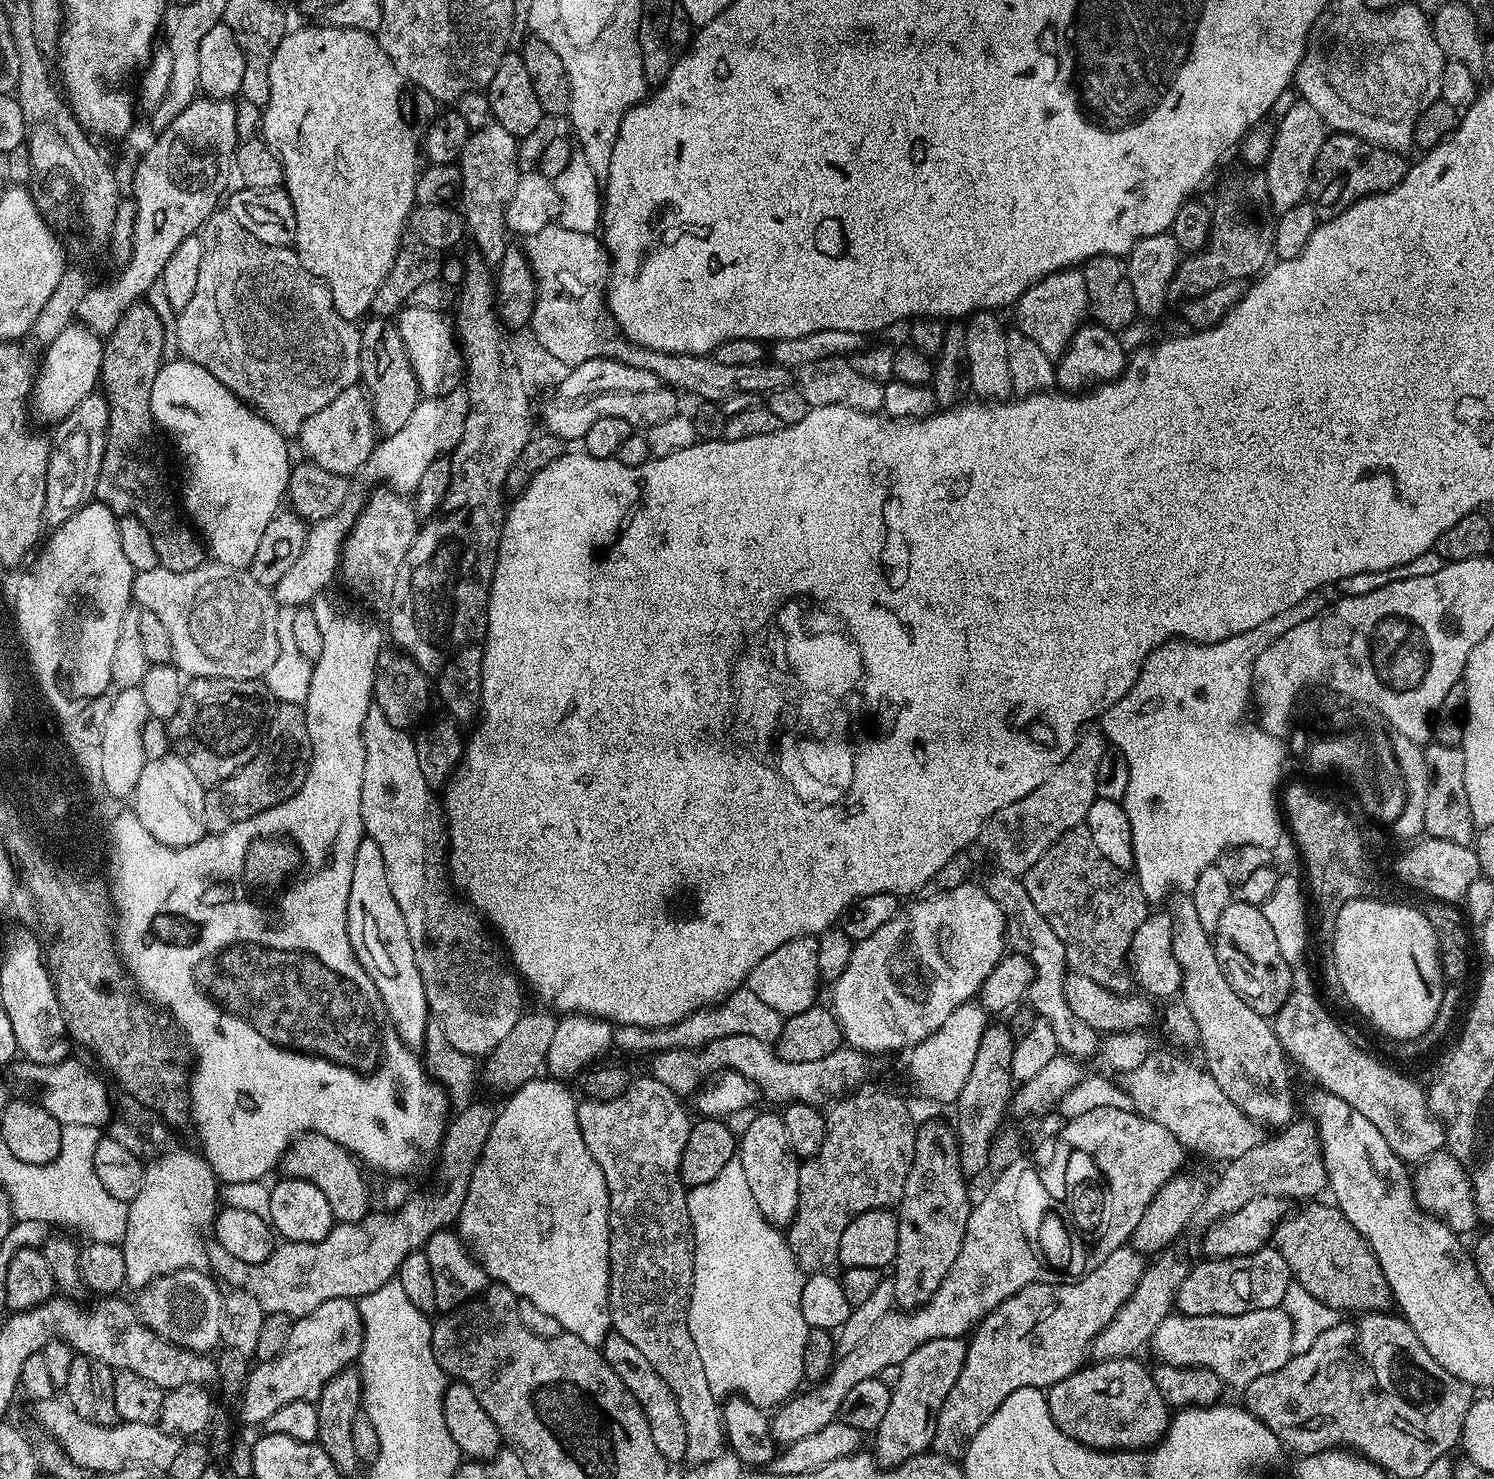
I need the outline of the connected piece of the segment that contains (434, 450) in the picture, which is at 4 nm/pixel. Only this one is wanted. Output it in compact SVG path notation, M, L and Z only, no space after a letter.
M463 387L450 390L450 394L424 396L418 406L414 406L410 419L403 424L402 430L384 436L373 448L370 458L363 466L362 476L368 480L377 480L377 485L387 486L394 492L412 494L429 465L435 459L443 457L450 446L455 446L460 441L467 413L468 394Z

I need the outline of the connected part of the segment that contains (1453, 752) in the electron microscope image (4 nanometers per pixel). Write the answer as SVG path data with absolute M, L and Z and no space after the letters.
M1429 743L1424 748L1428 789L1426 790L1426 818L1424 832L1431 839L1471 845L1478 832L1472 821L1470 798L1466 798L1466 758L1463 747Z

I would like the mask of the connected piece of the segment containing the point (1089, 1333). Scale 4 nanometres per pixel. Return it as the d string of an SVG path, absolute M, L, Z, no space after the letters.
M1125 1246L1114 1250L1114 1254L1106 1258L1106 1262L1102 1262L1097 1268L1085 1272L1075 1280L1059 1284L1031 1284L1018 1290L1018 1294L1006 1298L993 1312L989 1312L979 1324L975 1325L967 1341L968 1353L965 1366L962 1367L957 1382L951 1387L950 1394L947 1394L942 1404L942 1410L936 1419L932 1448L941 1456L963 1457L974 1434L978 1434L978 1430L986 1426L994 1410L998 1410L998 1406L1002 1406L1002 1402L1006 1402L1006 1398L1010 1398L1014 1390L1019 1388L1047 1390L1062 1378L1078 1371L1089 1355L1092 1339L1108 1325L1110 1318L1114 1318L1114 1314L1127 1302L1130 1294L1134 1294L1145 1267L1145 1257L1130 1246Z

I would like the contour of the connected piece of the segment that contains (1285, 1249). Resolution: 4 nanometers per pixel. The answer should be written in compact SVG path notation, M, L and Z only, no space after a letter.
M1308 1202L1297 1207L1300 1209L1293 1216L1292 1213L1285 1215L1272 1232L1271 1243L1278 1254L1286 1258L1286 1266L1290 1266L1293 1281L1306 1286L1306 1290L1310 1290L1318 1302L1326 1302L1326 1306L1341 1313L1387 1313L1394 1301L1378 1258L1362 1234L1350 1226L1346 1214L1342 1214L1331 1203L1316 1203L1320 1202Z

